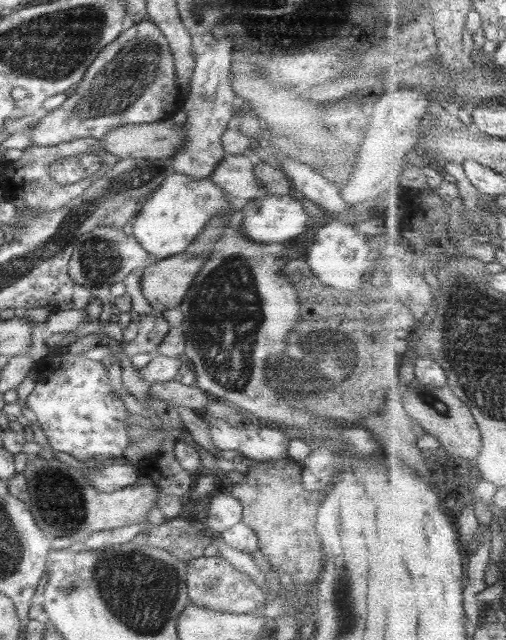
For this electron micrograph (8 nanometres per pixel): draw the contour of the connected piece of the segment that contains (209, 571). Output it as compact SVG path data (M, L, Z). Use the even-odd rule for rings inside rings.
M219 555L197 557L187 561L186 596L189 604L221 614L252 614L261 611L265 601L264 593L251 581L249 576L237 571L227 560Z

